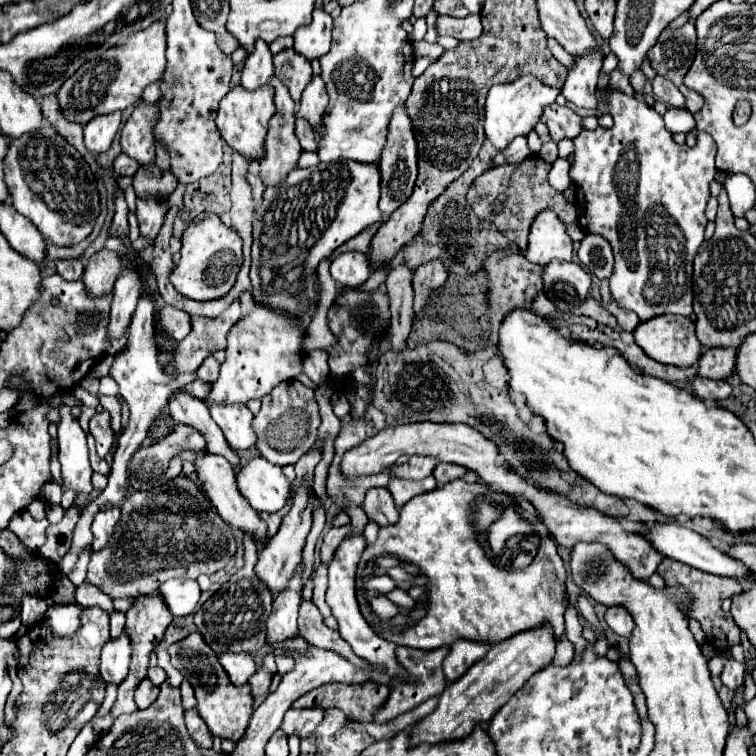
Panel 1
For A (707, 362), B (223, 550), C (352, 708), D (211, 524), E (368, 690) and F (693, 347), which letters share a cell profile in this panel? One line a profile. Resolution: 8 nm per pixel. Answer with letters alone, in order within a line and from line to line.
A
B D
C E
F

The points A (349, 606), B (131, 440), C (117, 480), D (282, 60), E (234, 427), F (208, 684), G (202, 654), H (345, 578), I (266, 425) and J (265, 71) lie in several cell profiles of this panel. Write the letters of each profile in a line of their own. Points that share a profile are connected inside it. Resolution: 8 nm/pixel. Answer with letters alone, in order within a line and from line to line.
A H
B C
D
E
F G
I
J

